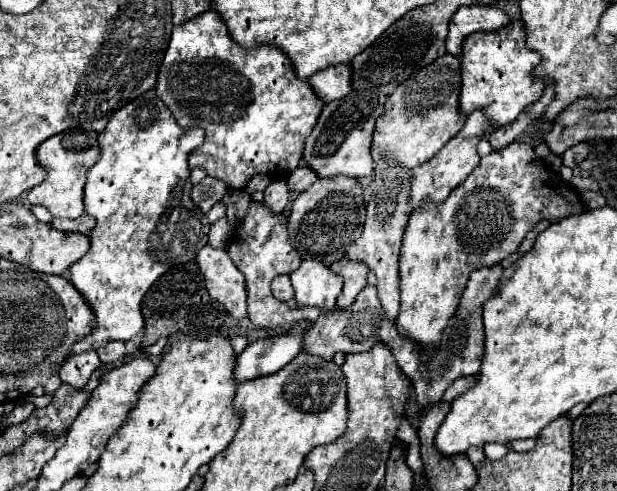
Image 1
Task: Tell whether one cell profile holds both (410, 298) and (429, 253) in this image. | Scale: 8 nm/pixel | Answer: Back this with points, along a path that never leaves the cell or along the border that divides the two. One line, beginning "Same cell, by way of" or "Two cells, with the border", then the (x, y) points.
Same cell, by way of (415, 275)

